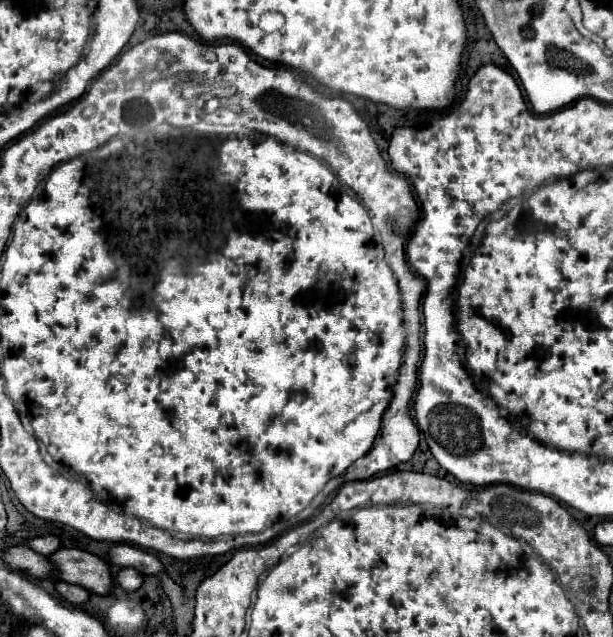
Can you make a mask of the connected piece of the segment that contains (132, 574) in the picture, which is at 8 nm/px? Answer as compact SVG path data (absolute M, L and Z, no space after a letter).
M121 568L115 580L125 592L133 592L143 584L143 576L135 568Z

